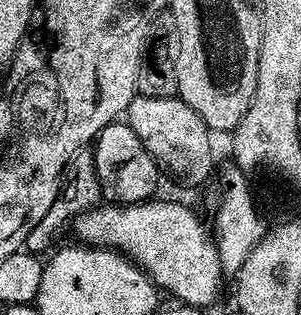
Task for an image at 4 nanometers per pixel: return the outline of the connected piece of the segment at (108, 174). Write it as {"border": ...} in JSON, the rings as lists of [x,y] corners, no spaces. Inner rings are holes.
{"border":[[[119,119],[113,125],[105,125],[98,132],[92,145],[96,175],[100,179],[102,196],[107,202],[123,205],[141,205],[151,200],[158,189],[160,166],[145,149],[136,131],[125,120]]]}

